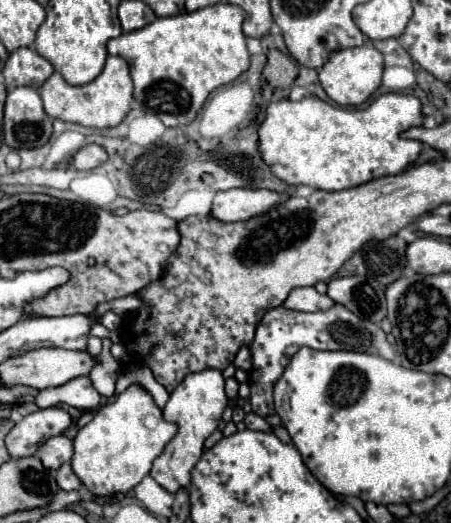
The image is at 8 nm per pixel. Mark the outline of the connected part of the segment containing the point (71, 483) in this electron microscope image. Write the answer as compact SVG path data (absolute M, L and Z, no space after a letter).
M63 464L63 466L55 472L55 478L57 478L59 488L63 488L63 490L79 490L79 488L81 488L81 480L79 480L77 474L73 472L71 464Z

